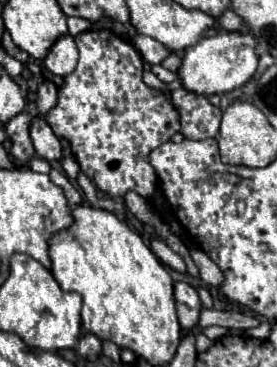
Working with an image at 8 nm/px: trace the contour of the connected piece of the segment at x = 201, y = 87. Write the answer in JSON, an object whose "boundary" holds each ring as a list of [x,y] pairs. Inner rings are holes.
{"boundary":[[[219,31],[211,37],[203,37],[197,45],[185,51],[177,75],[183,79],[183,87],[193,93],[213,95],[233,91],[253,77],[259,63],[255,47],[257,41],[249,31]]]}

